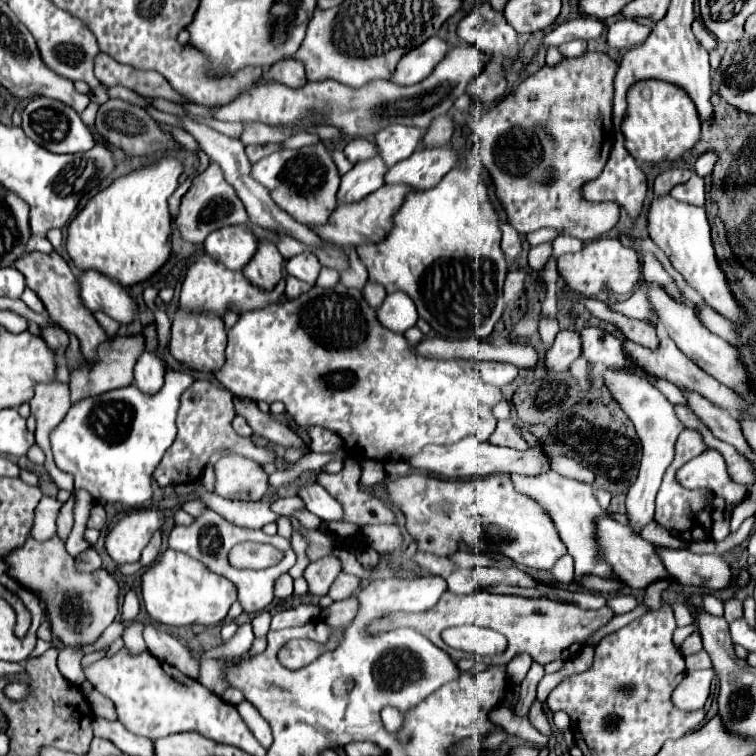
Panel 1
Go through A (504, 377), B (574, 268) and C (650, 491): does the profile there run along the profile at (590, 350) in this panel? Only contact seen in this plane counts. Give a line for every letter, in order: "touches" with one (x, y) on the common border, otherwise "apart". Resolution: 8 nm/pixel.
A: apart
B: apart
C: touches (615, 368)

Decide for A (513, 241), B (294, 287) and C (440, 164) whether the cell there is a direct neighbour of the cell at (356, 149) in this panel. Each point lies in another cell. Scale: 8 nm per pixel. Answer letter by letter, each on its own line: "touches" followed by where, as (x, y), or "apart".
A: apart
B: apart
C: apart

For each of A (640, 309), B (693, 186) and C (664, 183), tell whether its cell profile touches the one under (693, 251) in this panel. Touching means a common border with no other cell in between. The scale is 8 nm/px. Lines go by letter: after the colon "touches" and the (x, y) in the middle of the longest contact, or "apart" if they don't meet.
A: apart
B: touches (684, 201)
C: touches (661, 194)

